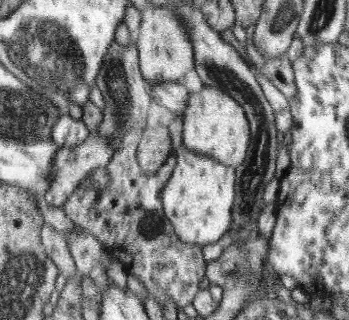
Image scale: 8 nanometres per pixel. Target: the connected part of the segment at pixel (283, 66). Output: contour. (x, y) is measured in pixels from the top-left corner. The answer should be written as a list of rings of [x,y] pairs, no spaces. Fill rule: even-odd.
[[[248,39],[244,46],[246,54],[252,65],[259,69],[272,85],[276,86],[287,100],[292,100],[297,93],[295,85],[295,76],[292,67],[292,62],[288,59],[287,53],[280,55],[280,57],[264,57],[252,43],[252,39]]]

